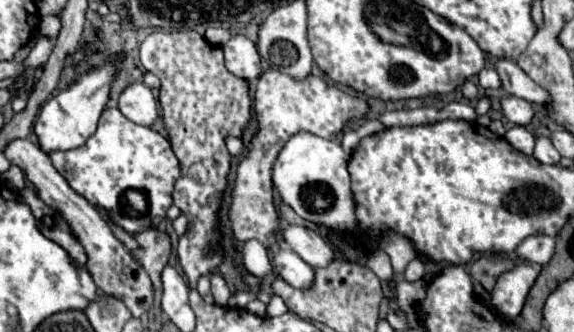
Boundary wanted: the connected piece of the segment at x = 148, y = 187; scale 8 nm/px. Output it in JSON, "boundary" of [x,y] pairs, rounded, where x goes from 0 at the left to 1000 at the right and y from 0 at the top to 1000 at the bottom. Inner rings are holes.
{"boundary":[[[207,328],[179,334],[166,407],[155,413],[145,443],[85,461],[85,479],[138,587],[145,587],[159,617],[190,636],[197,672],[211,678],[221,702],[242,702],[260,684],[277,684],[291,660],[291,630],[301,611],[301,557],[312,533],[312,485],[294,425],[280,401],[225,364]],[[221,569],[253,581],[253,642],[235,636],[221,611]]]}

